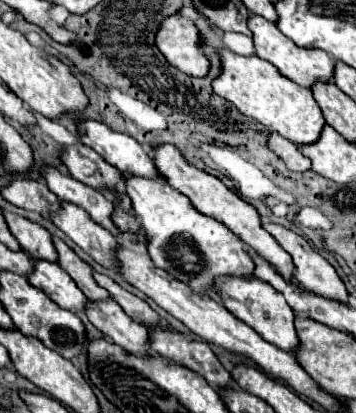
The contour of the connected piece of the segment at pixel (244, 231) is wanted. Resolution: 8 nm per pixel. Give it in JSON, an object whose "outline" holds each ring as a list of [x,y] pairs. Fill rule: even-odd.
{"outline":[[[172,144],[154,146],[154,164],[158,168],[158,174],[166,180],[166,184],[170,184],[174,190],[184,194],[198,212],[202,212],[204,216],[210,216],[210,218],[222,222],[224,226],[228,226],[238,238],[242,238],[242,242],[246,242],[252,250],[256,250],[260,256],[264,256],[270,264],[274,264],[278,268],[278,272],[288,282],[292,280],[292,260],[290,260],[290,254],[286,254],[282,250],[282,246],[278,246],[278,242],[260,226],[260,216],[258,216],[254,206],[244,202],[238,194],[234,194],[216,176],[212,176],[212,174],[208,174],[208,172],[188,164],[186,158],[180,154],[180,150],[176,146],[172,146]]]}

